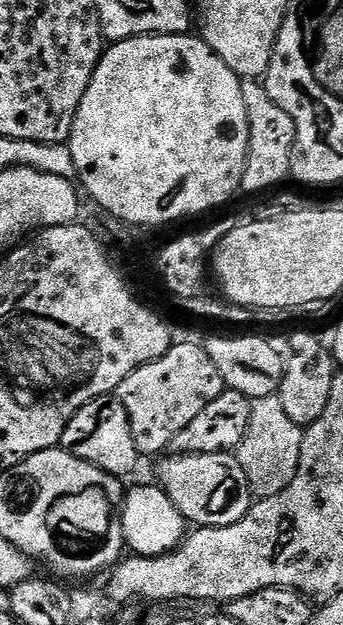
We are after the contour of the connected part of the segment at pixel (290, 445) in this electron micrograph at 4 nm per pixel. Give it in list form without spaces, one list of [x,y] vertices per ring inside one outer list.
[[[279,395],[252,401],[252,413],[248,429],[238,449],[238,459],[252,488],[253,497],[265,500],[274,494],[282,494],[294,474],[298,474],[298,458],[302,450],[304,428],[290,420],[283,409]]]

